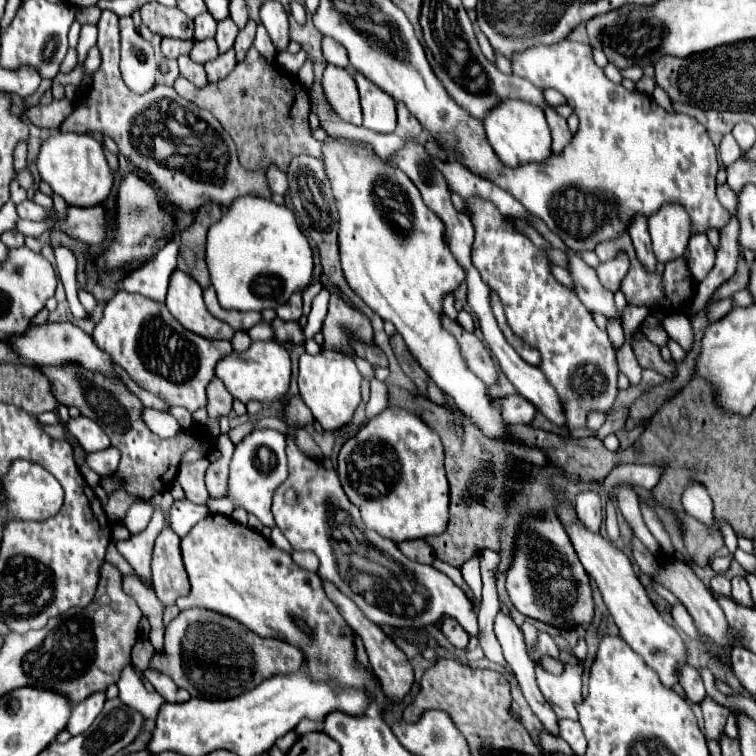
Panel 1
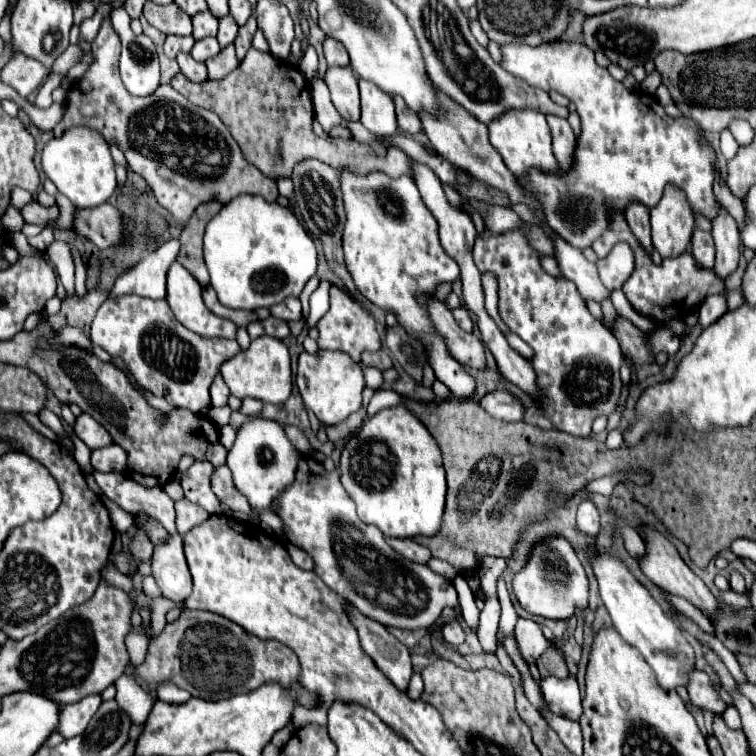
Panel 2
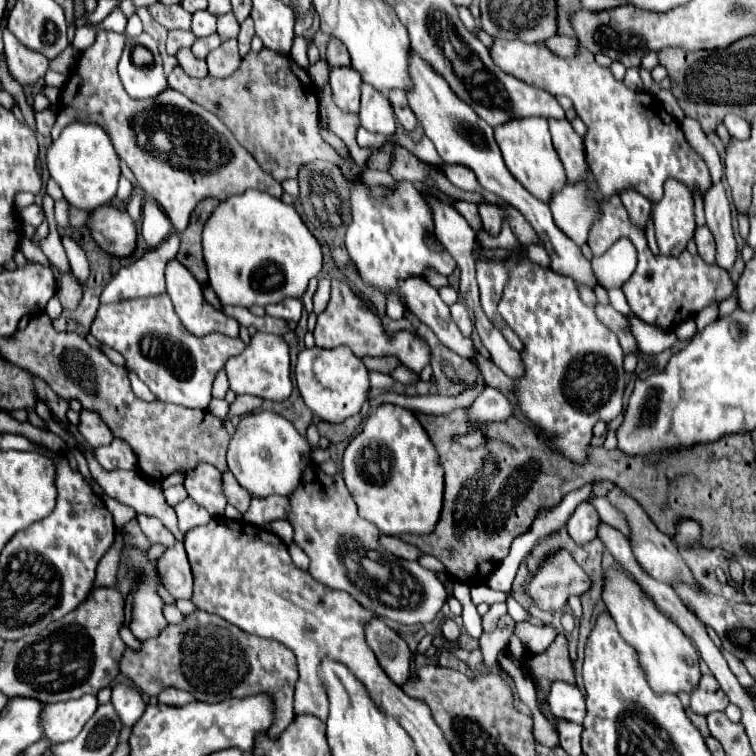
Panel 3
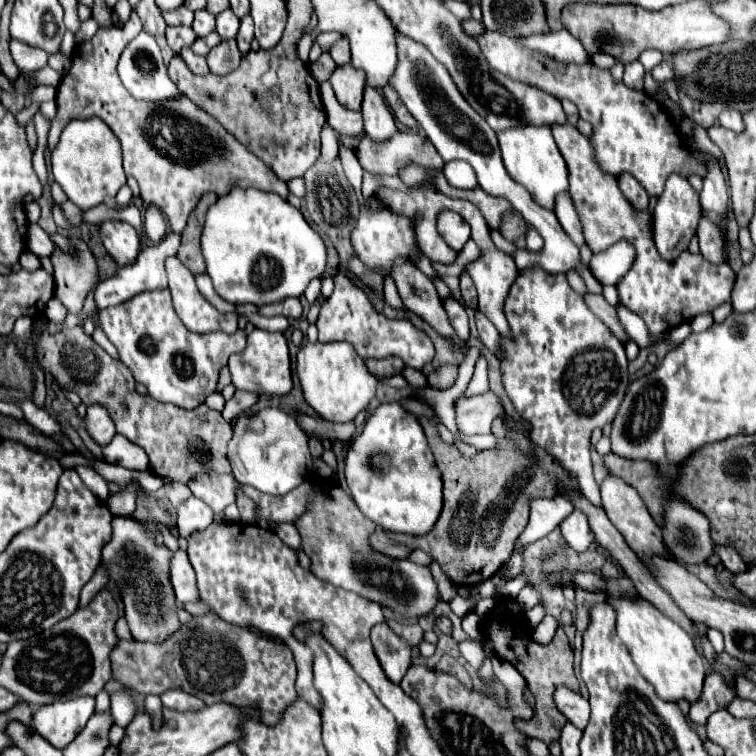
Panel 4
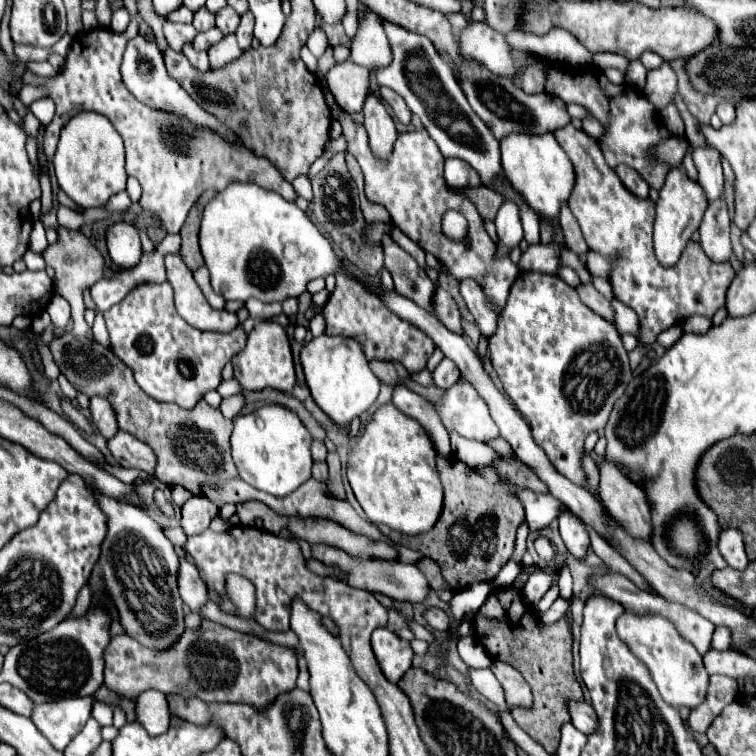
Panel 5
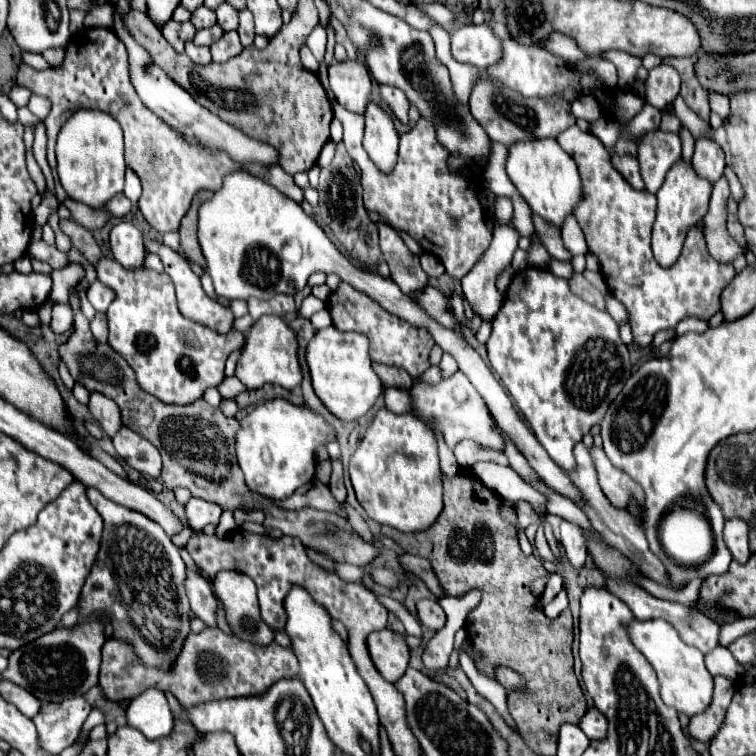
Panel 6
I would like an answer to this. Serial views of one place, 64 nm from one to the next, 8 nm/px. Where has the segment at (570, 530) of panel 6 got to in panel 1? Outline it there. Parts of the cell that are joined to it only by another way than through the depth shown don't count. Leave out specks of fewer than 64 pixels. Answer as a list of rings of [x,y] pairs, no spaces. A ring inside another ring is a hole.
[[[582,492],[576,498],[576,514],[590,532],[598,532],[602,524],[602,504],[598,492]]]

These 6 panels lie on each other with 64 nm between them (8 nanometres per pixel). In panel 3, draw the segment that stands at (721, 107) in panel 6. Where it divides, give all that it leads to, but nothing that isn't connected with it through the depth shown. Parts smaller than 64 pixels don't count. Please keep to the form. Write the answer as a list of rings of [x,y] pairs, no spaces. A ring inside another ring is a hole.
[[[728,114],[728,116],[724,118],[724,126],[728,128],[728,132],[730,132],[734,138],[744,140],[744,138],[750,136],[750,124],[748,124],[744,118],[736,116],[736,114]]]

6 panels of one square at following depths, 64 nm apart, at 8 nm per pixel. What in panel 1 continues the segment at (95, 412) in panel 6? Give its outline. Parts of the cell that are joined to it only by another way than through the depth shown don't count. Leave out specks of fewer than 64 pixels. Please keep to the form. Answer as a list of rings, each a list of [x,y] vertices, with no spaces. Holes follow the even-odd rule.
[[[84,416],[70,420],[68,430],[82,444],[82,448],[86,452],[98,452],[98,450],[104,450],[104,448],[110,446],[106,432],[100,426],[96,426],[94,420],[88,420]]]

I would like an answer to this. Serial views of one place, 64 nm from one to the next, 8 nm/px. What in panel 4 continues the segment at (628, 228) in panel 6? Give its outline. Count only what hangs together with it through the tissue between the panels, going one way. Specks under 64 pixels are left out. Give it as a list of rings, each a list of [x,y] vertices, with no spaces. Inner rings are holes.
[[[552,124],[554,140],[568,164],[570,172],[570,196],[576,206],[576,212],[580,216],[586,244],[592,252],[602,252],[610,248],[612,244],[620,242],[622,238],[628,240],[636,250],[636,260],[632,262],[632,268],[626,276],[622,276],[618,288],[620,302],[636,312],[648,326],[648,332],[652,336],[660,336],[662,332],[672,330],[674,326],[688,322],[692,316],[708,314],[720,304],[730,300],[730,290],[734,284],[734,270],[730,264],[712,264],[704,260],[704,256],[692,254],[690,250],[682,252],[674,262],[664,262],[654,246],[652,240],[652,214],[648,212],[636,212],[624,200],[624,194],[620,192],[618,180],[608,176],[598,164],[596,154],[590,144],[590,138],[578,132],[572,124]]]

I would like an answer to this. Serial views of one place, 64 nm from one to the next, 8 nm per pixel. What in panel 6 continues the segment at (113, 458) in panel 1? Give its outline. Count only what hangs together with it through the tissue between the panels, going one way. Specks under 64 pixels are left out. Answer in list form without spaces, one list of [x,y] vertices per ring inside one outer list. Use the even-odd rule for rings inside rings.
[[[122,426],[116,432],[116,436],[112,436],[112,442],[114,442],[118,456],[122,460],[126,460],[128,466],[136,468],[144,478],[158,478],[160,476],[160,470],[162,470],[160,452],[156,446],[152,446],[140,434]]]

